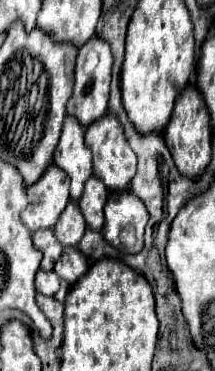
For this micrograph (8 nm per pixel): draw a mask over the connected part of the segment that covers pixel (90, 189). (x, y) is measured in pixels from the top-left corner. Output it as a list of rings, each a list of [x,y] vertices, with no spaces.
[[[90,176],[84,184],[84,192],[78,200],[78,206],[80,206],[82,216],[86,218],[86,222],[92,230],[100,230],[104,224],[106,196],[108,196],[108,190],[106,190],[104,182],[96,180],[96,176]]]

